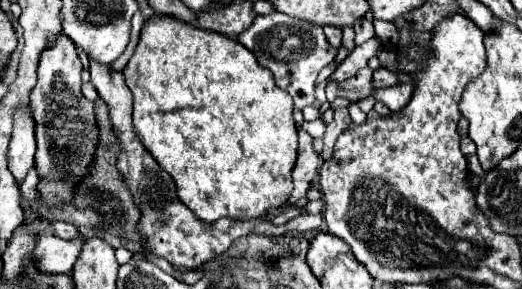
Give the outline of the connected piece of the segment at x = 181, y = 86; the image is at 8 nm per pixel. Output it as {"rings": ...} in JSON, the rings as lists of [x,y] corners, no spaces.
{"rings":[[[154,16],[150,18],[142,32],[140,32],[140,42],[130,58],[130,62],[124,68],[126,84],[134,94],[134,128],[140,138],[140,142],[148,148],[148,152],[156,158],[162,170],[166,170],[174,184],[176,184],[176,194],[180,202],[184,202],[200,220],[218,220],[218,218],[232,218],[232,220],[252,220],[252,218],[262,218],[266,216],[268,210],[280,208],[292,192],[292,168],[296,164],[296,148],[298,148],[298,138],[296,138],[296,124],[292,118],[292,96],[288,96],[284,90],[280,90],[268,70],[264,70],[254,54],[240,46],[238,42],[230,40],[228,36],[222,36],[218,32],[206,32],[198,30],[186,22],[180,22],[172,16]]]}

